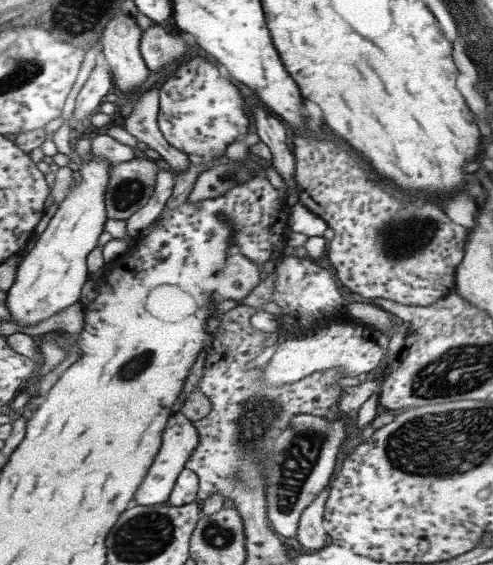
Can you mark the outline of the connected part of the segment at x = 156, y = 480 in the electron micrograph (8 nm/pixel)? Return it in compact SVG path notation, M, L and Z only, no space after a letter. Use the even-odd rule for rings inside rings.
M181 410L169 420L169 426L165 429L163 437L160 453L156 456L148 477L143 481L143 486L137 491L137 496L134 498L138 505L168 504L179 475L186 469L192 452L195 452L200 445L200 434L195 423L182 414Z

